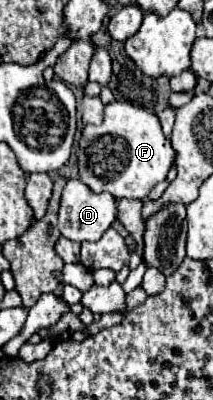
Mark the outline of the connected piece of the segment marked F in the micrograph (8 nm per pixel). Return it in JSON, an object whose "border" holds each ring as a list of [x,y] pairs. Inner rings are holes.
{"border":[[[113,101],[105,105],[103,123],[85,125],[77,151],[79,179],[95,193],[107,191],[115,199],[145,199],[159,181],[165,181],[175,159],[177,151],[169,137],[165,137],[159,117],[129,101]]]}

